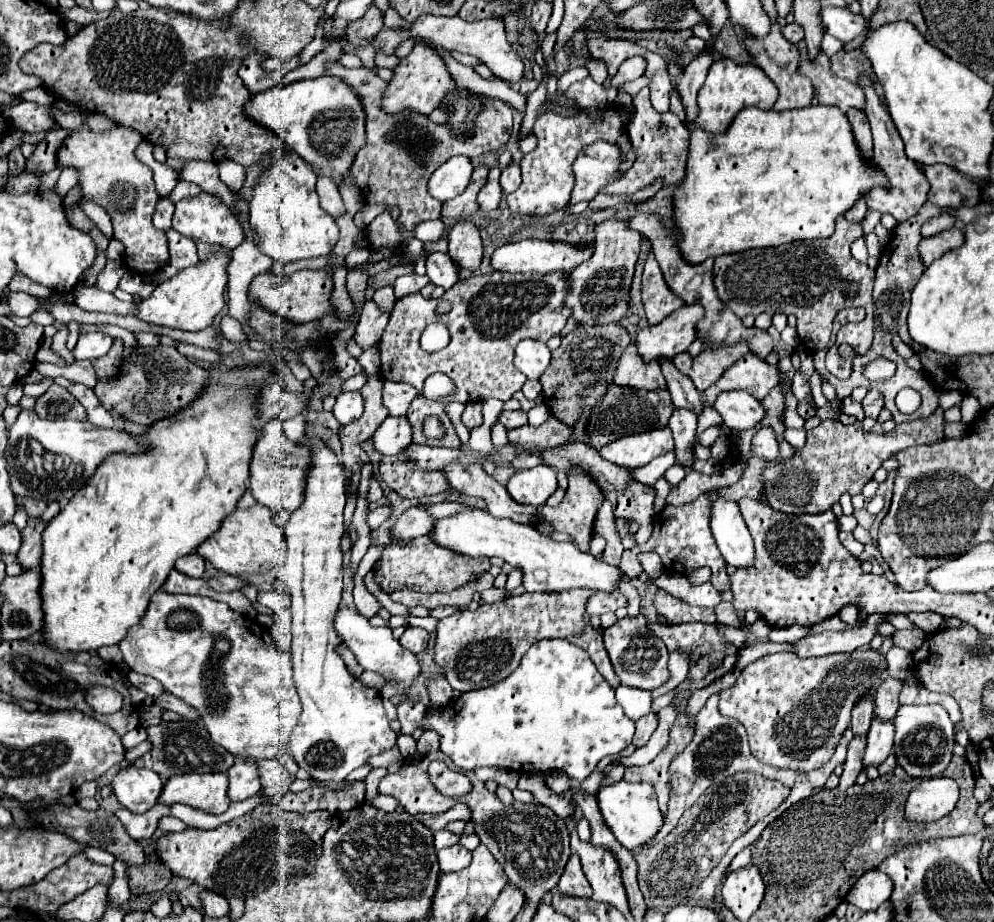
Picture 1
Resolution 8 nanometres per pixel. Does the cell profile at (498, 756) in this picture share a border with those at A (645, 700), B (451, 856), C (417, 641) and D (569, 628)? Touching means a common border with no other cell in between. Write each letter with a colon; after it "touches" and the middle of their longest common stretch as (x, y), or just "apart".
A: touches (621, 707)
B: apart
C: apart
D: touches (516, 667)

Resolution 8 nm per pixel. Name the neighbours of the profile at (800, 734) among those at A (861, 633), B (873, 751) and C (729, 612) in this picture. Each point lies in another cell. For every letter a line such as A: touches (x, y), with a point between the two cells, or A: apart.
A: touches (828, 653)
B: apart
C: apart

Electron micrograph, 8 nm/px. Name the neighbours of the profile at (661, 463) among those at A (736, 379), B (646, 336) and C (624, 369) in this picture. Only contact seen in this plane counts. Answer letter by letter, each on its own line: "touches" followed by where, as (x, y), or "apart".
A: apart
B: apart
C: apart

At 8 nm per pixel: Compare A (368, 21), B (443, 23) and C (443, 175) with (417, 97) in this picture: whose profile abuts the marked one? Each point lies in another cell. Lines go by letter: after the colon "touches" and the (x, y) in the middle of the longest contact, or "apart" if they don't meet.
A: apart
B: touches (423, 42)
C: apart

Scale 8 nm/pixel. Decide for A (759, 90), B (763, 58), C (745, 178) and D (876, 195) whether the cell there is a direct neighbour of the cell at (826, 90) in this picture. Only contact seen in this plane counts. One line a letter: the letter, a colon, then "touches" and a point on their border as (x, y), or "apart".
A: apart
B: touches (800, 73)
C: touches (834, 106)
D: touches (863, 95)

